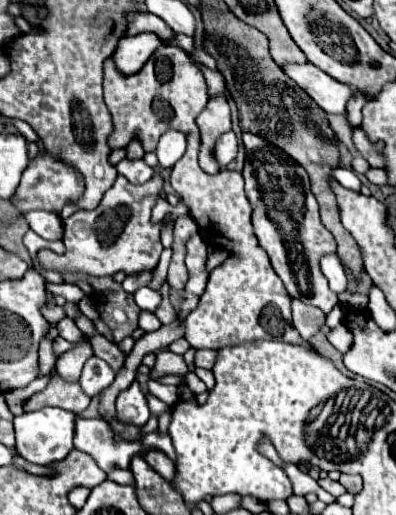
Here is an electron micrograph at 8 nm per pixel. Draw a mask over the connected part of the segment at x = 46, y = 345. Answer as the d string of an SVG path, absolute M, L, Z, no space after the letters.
M52 326L49 336L47 334L47 336L45 336L45 338L43 338L43 340L41 341L40 348L39 348L38 378L48 375L55 366L56 360L53 354L52 342L57 335L58 332L56 326Z

